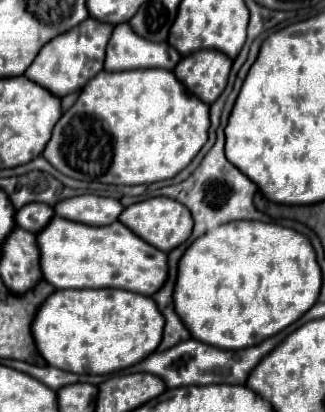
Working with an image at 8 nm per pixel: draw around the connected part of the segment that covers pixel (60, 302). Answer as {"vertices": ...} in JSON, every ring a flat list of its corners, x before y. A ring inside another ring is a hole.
{"vertices":[[123,289,55,291,37,311,31,331,43,359,65,371,109,375,127,369,157,349,163,317,151,297]]}

